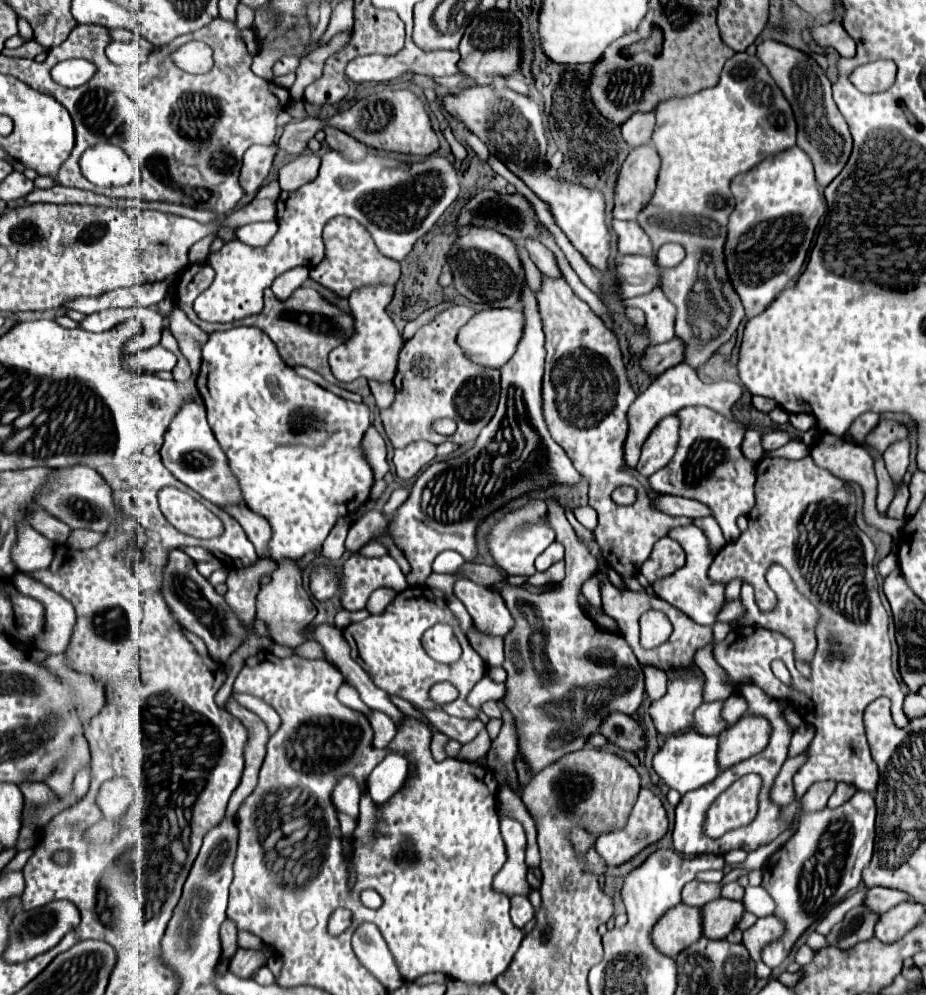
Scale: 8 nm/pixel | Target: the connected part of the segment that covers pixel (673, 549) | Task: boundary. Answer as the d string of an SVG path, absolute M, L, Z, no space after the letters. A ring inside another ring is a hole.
M665 536L665 538L657 540L657 544L653 546L653 552L649 556L649 560L645 560L645 564L641 566L641 570L643 570L643 576L649 582L655 582L659 578L669 576L671 572L675 572L683 564L685 564L685 552L683 552L683 548L675 540L669 540Z

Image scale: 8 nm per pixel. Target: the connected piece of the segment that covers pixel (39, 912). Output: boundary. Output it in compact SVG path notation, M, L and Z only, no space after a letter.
M57 900L29 912L17 912L9 924L9 940L3 952L3 960L7 964L17 964L17 962L35 958L37 954L51 950L77 924L79 924L79 910L67 900Z

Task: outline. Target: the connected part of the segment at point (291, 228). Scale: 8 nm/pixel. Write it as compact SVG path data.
M325 152L319 176L295 192L281 192L277 200L279 230L267 246L253 248L238 239L211 254L207 264L217 272L213 284L195 300L195 312L205 322L233 322L253 316L263 308L263 290L277 276L295 268L315 268L323 260L323 226L335 216L355 218L369 230L381 254L403 260L417 238L427 234L439 216L459 196L459 178L453 164L443 156L403 164L377 154L363 162L349 162L337 152Z

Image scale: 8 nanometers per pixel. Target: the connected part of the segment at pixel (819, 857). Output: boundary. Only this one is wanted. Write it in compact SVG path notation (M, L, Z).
M857 790L851 800L839 808L821 808L805 812L799 818L797 832L765 862L761 886L775 900L775 912L785 922L783 940L775 940L761 950L761 958L769 968L777 968L789 954L795 940L831 906L839 904L845 894L859 886L861 870L869 864L875 840L875 798Z

